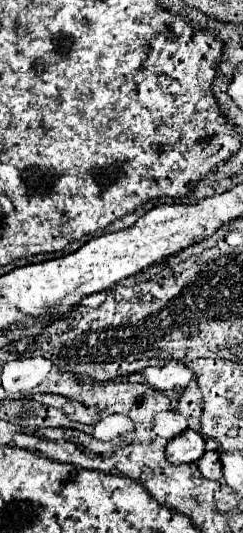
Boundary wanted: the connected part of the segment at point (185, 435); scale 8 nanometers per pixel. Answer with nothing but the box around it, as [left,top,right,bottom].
[166,430,204,464]

